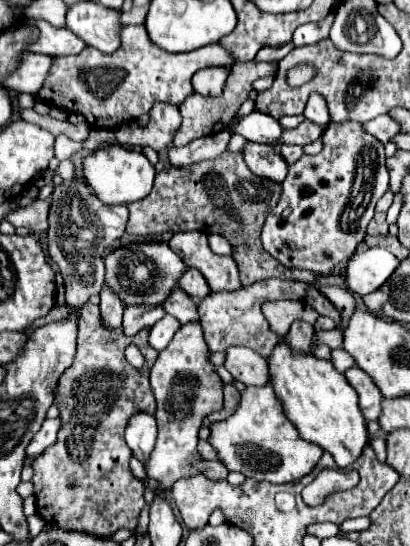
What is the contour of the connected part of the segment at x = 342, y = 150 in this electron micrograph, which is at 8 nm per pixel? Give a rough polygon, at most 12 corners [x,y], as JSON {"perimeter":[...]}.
{"perimeter":[[330,122],[290,164],[262,246],[328,274],[388,192],[384,144]]}

